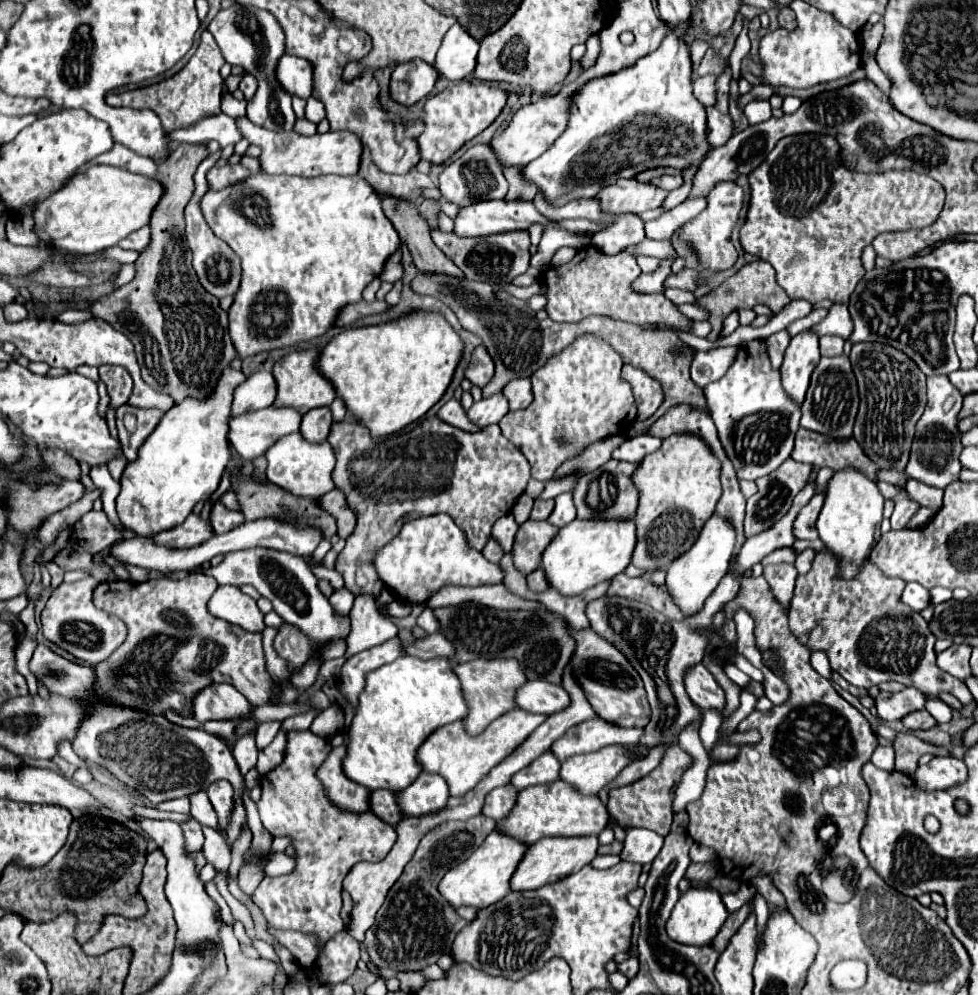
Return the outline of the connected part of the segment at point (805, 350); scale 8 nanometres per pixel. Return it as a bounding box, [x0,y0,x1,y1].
[780,330,820,404]

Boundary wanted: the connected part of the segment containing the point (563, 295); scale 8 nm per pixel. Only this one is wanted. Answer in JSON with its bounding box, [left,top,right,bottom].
[544,246,692,332]

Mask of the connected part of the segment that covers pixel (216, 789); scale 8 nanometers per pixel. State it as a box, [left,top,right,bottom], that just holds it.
[208,780,234,836]

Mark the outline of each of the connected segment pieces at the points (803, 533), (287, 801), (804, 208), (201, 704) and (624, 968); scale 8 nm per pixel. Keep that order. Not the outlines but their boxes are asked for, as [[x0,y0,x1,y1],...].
[[794,494,824,540],[252,730,396,944],[740,132,944,304],[194,684,256,736],[618,957,640,979]]

